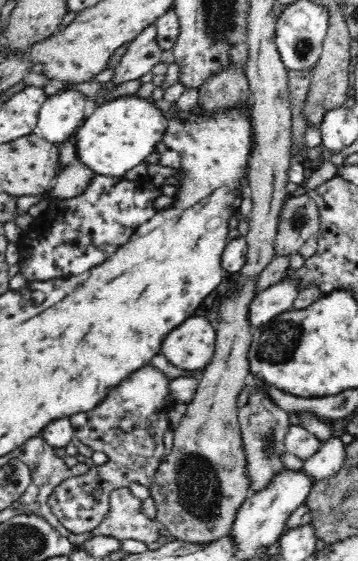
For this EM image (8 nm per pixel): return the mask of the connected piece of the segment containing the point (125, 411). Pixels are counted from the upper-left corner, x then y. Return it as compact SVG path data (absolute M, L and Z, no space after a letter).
M148 363L115 386L98 406L69 417L74 436L92 450L104 452L107 461L86 474L64 480L48 496L51 511L68 530L76 534L94 530L105 520L111 492L118 487L128 487L132 482L152 484L152 476L166 452L163 435L169 424L168 414L176 404L171 394L171 380Z

